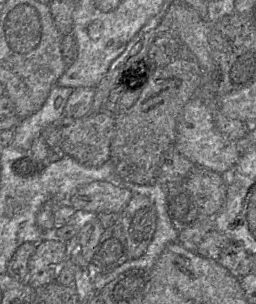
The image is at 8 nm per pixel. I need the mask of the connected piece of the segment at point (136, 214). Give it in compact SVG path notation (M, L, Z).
M133 195L121 213L121 225L126 240L128 259L142 256L153 239L157 212L146 196Z

